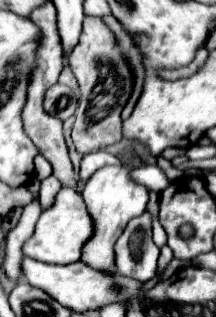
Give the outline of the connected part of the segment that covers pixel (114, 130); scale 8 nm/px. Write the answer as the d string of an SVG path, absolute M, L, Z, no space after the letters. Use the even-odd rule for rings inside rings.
M86 16L84 30L80 36L80 42L74 46L74 50L68 56L68 64L80 84L80 106L76 112L76 122L72 128L72 140L80 154L90 154L94 150L100 150L104 146L110 146L122 138L122 108L126 106L130 92L132 92L132 70L128 62L124 60L114 32L106 26L106 22L98 16ZM102 64L108 64L112 74L102 76Z

